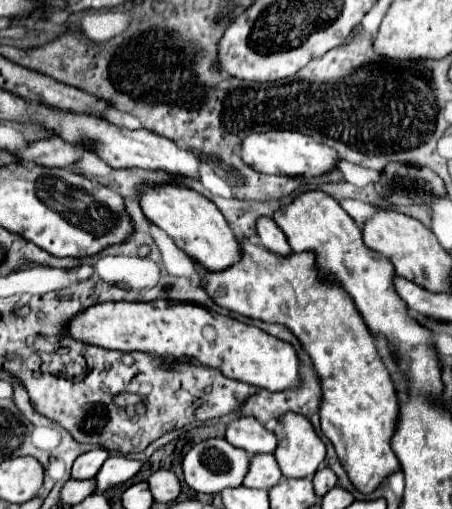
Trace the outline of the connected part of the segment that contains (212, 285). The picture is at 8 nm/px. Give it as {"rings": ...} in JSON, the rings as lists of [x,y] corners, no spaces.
{"rings":[[[241,239],[241,253],[243,259],[237,265],[229,267],[227,271],[209,273],[197,267],[207,281],[205,287],[207,295],[219,307],[235,311],[243,317],[265,321],[265,323],[281,323],[299,339],[301,347],[309,353],[313,361],[313,369],[319,377],[321,391],[323,391],[323,403],[319,407],[321,431],[333,443],[339,461],[345,473],[349,475],[349,479],[353,481],[353,485],[361,493],[373,493],[393,471],[399,471],[399,461],[389,445],[395,433],[399,401],[391,375],[375,349],[371,331],[367,331],[367,325],[363,325],[363,319],[355,309],[351,297],[347,297],[347,293],[339,285],[329,283],[319,275],[313,253],[293,253],[289,257],[279,257],[267,251],[263,245],[251,245],[247,239]]]}

